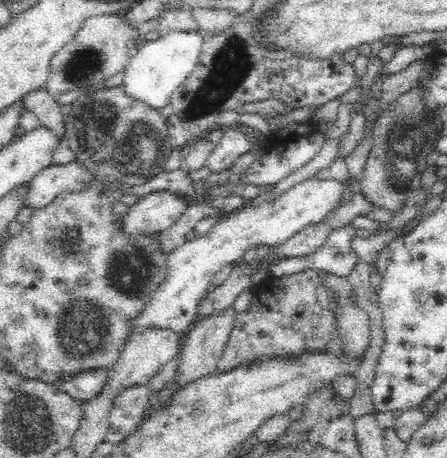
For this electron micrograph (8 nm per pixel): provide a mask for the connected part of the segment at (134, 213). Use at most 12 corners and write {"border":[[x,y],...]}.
{"border":[[172,190],[140,198],[124,216],[130,232],[161,232],[189,202]]}

